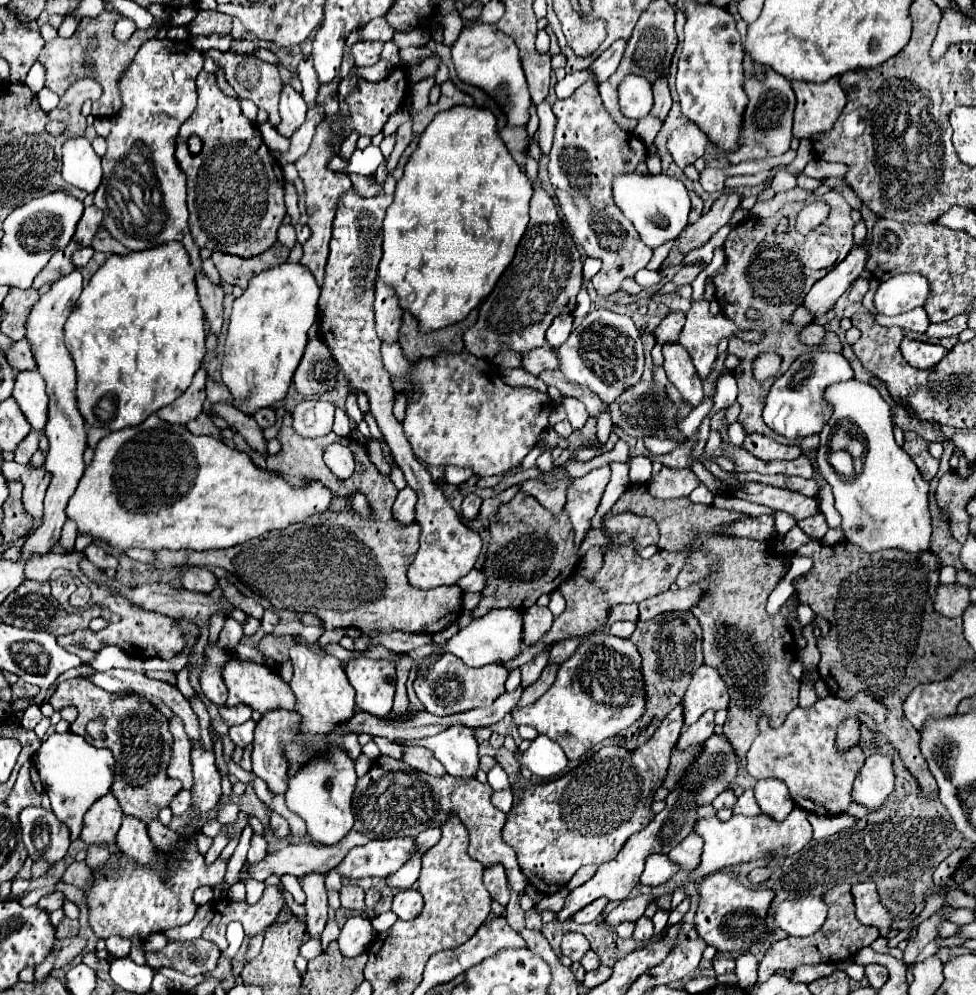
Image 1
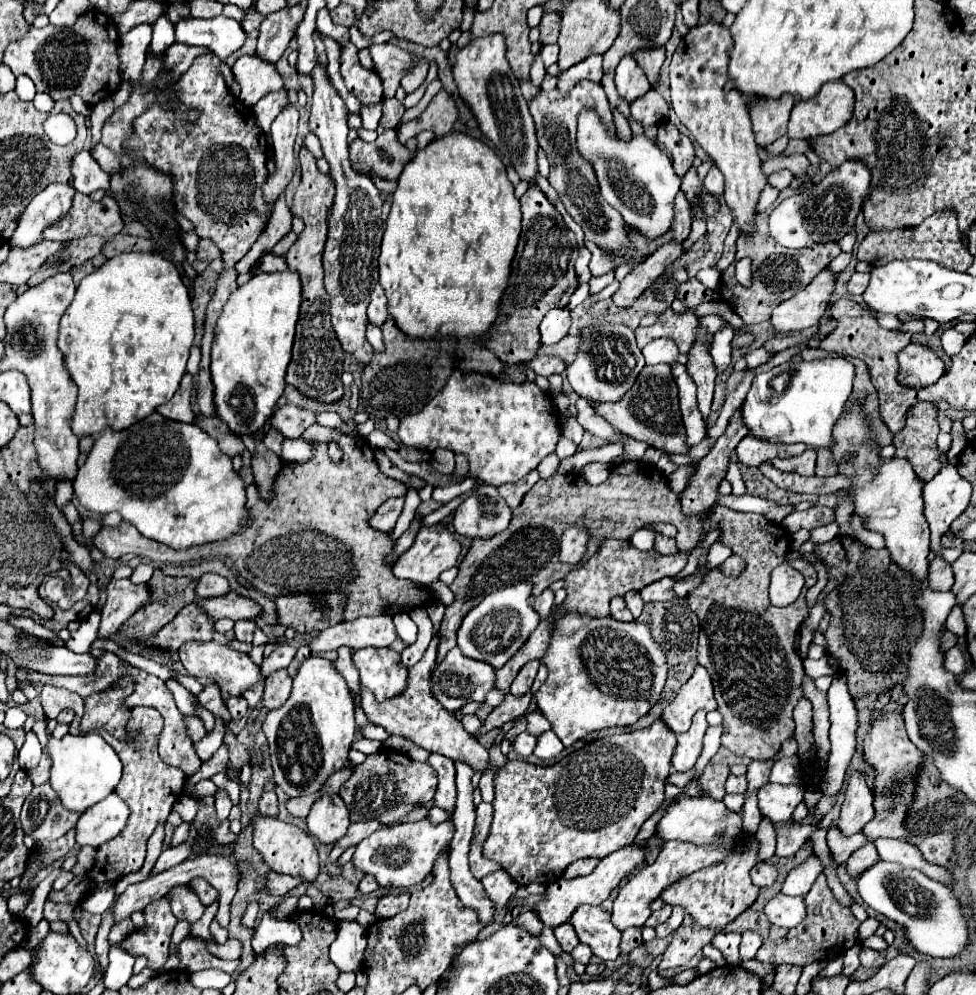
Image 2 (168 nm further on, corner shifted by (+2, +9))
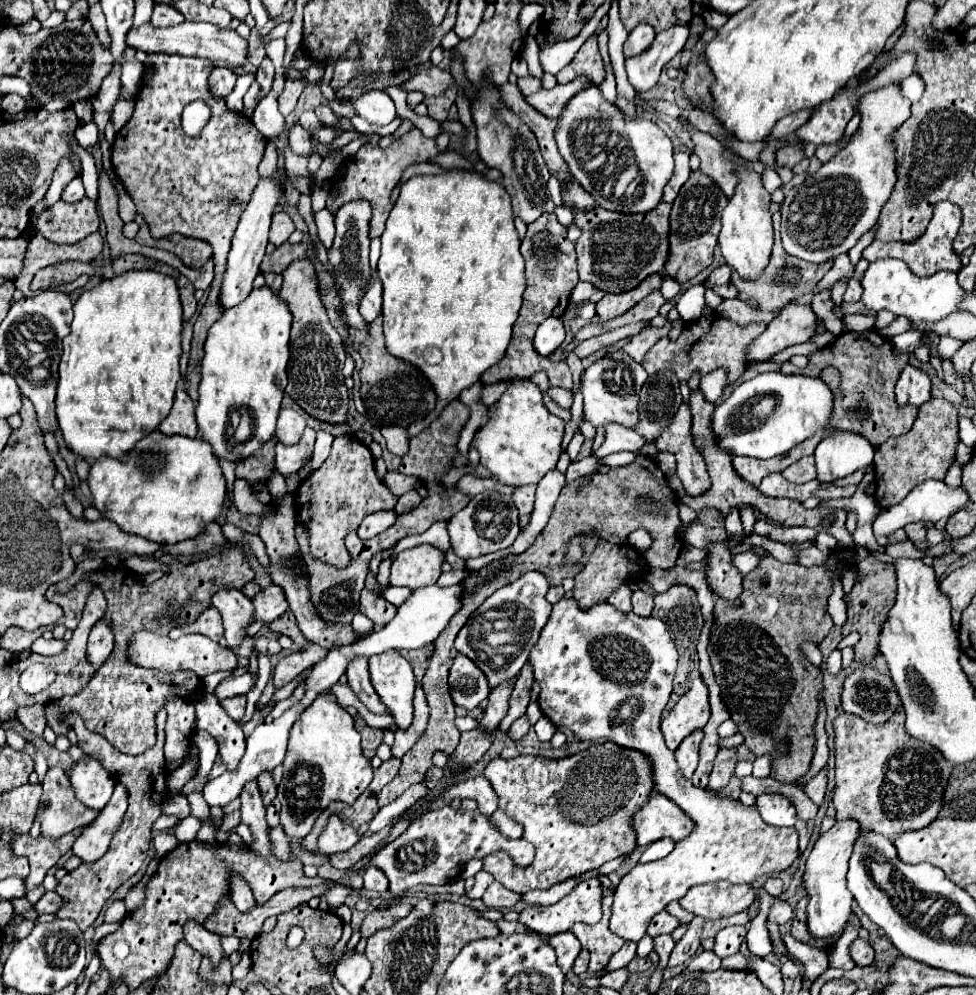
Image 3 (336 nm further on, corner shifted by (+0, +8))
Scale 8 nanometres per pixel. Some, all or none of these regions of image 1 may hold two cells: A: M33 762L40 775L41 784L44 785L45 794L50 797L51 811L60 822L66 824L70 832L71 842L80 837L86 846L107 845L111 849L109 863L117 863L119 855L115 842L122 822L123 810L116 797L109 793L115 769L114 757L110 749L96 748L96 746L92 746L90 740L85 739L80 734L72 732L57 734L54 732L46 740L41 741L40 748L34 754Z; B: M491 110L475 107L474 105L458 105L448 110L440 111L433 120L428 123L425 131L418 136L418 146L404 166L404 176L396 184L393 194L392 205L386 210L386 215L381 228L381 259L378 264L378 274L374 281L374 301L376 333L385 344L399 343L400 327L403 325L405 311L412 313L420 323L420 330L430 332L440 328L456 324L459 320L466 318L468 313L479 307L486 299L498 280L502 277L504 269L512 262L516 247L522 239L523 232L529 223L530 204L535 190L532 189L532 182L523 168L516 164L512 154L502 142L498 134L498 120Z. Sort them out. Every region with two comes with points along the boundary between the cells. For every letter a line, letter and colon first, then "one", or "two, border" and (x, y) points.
A: two, border (108, 793), (102, 795), (86, 811), (82, 819), (79, 836)
B: two, border (376, 277), (392, 289), (398, 298), (398, 303), (405, 310)

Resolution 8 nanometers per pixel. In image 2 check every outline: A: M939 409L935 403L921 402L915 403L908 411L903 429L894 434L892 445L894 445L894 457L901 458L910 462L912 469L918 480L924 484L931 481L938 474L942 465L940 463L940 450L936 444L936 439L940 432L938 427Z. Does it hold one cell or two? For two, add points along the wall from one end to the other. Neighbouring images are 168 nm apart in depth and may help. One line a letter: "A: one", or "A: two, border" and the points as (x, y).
A: one

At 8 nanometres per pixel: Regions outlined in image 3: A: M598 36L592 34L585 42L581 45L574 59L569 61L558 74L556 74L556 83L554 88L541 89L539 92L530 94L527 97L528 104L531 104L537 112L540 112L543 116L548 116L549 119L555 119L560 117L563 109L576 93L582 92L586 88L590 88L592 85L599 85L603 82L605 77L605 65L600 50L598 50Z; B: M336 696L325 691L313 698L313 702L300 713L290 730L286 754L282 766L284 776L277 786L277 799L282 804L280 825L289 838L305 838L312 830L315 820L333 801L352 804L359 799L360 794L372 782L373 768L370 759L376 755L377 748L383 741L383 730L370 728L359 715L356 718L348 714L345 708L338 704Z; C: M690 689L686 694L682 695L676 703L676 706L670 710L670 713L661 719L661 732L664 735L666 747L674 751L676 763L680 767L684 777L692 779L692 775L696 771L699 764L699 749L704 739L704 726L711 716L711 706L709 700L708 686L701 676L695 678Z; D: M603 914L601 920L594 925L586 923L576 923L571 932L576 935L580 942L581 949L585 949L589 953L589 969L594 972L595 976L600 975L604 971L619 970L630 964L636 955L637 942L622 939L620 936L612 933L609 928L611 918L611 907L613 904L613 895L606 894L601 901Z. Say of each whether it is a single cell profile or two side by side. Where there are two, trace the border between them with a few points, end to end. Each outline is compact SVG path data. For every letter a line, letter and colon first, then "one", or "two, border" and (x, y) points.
A: two, border (556, 82), (569, 82), (578, 75), (583, 74), (593, 84)
B: two, border (355, 718), (354, 726), (360, 735), (360, 747), (363, 754), (369, 759)
C: two, border (702, 729), (698, 728), (692, 731), (674, 751)
D: two, border (625, 941), (611, 957), (606, 967), (607, 970)

